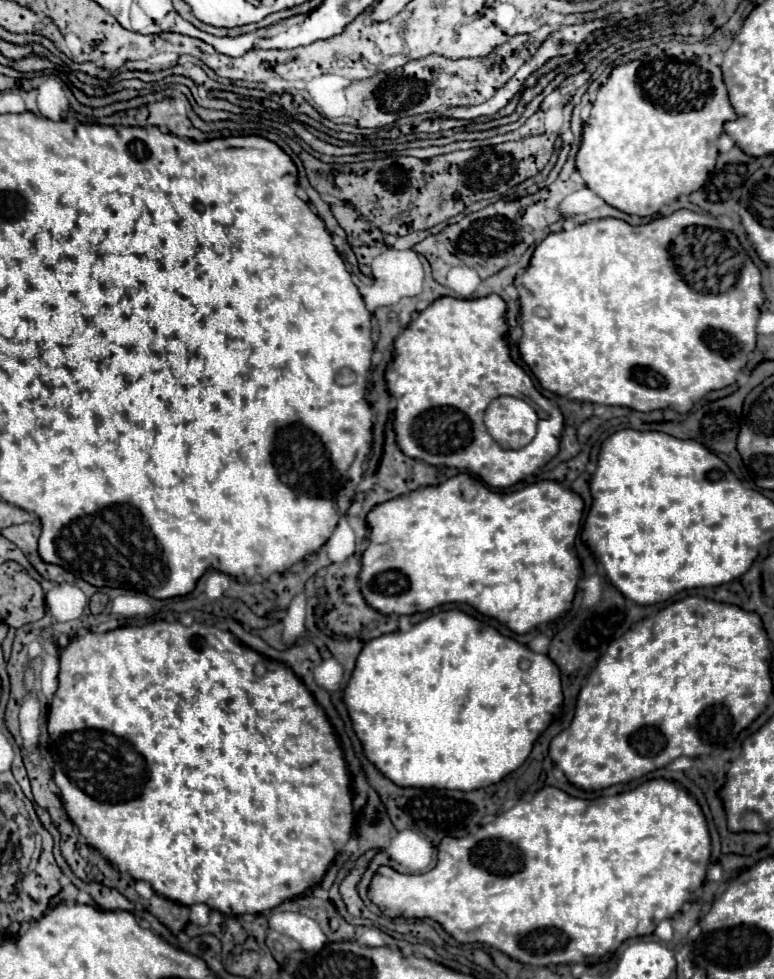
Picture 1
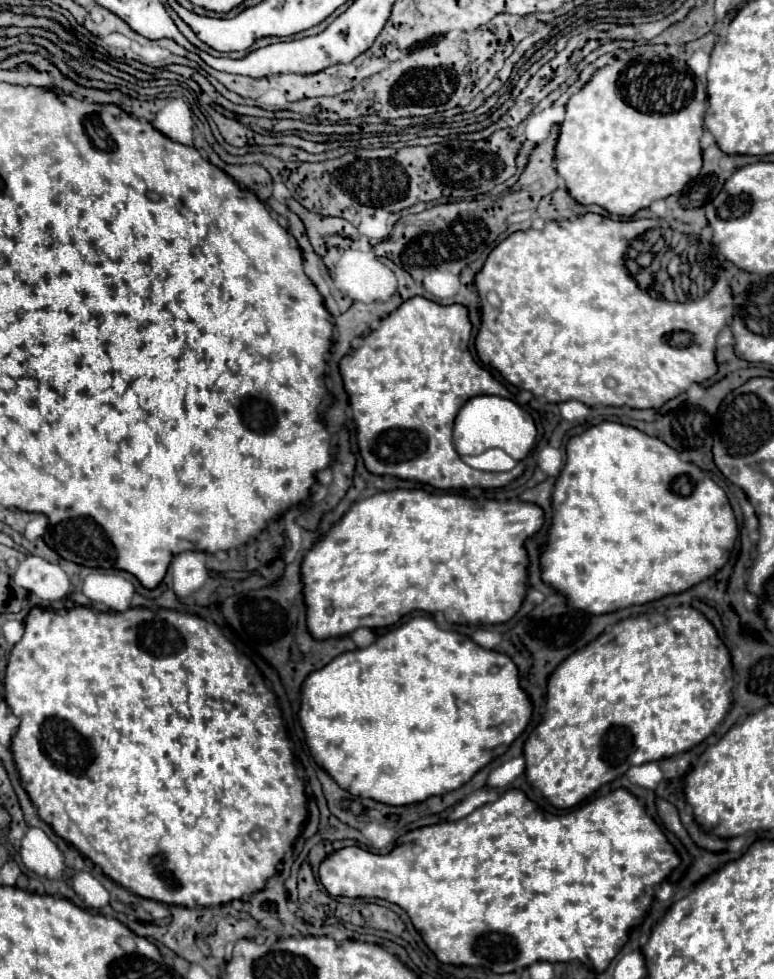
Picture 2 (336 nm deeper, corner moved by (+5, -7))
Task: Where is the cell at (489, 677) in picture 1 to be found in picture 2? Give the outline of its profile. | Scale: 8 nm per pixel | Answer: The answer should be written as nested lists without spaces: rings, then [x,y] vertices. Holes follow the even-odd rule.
[[[413,617],[413,619],[405,621],[403,625],[391,629],[389,633],[381,635],[373,645],[369,645],[365,649],[347,651],[347,653],[335,657],[323,669],[311,673],[305,679],[303,689],[301,689],[299,721],[301,721],[303,729],[307,729],[307,745],[309,745],[311,753],[313,753],[315,761],[319,765],[323,765],[323,769],[343,789],[347,789],[351,795],[369,797],[369,799],[375,799],[375,801],[385,803],[385,805],[411,805],[411,803],[425,801],[431,795],[445,795],[445,793],[455,791],[461,785],[465,785],[479,769],[483,769],[493,757],[497,757],[497,747],[501,745],[501,741],[505,741],[503,731],[509,731],[509,745],[511,745],[513,739],[519,737],[523,733],[523,729],[527,727],[527,723],[531,719],[531,713],[533,713],[531,699],[521,689],[517,667],[515,667],[515,663],[513,663],[513,659],[509,655],[485,649],[485,647],[477,645],[475,641],[471,641],[469,637],[459,635],[455,631],[439,629],[431,617]],[[495,717],[509,717],[507,727],[495,725]]]

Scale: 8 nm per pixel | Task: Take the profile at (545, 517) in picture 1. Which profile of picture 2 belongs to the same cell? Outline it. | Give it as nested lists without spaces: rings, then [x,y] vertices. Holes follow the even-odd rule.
[[[395,489],[361,499],[303,559],[307,627],[315,639],[329,639],[349,635],[359,627],[391,627],[417,609],[441,611],[449,623],[459,625],[505,623],[515,617],[527,597],[529,553],[525,541],[541,531],[543,521],[543,509],[525,501],[429,495],[423,489]]]

